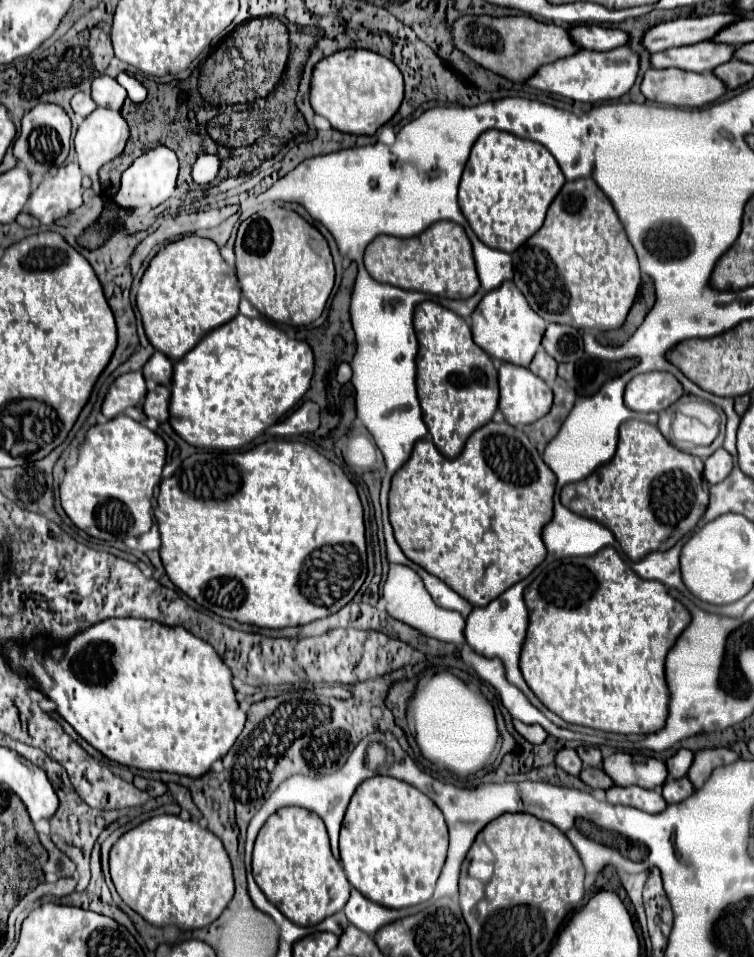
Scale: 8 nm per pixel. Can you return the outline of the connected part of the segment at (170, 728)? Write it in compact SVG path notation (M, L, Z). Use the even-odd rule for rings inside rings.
M110 618L110 620L102 620L96 622L92 628L88 628L86 632L82 632L80 636L74 636L68 642L68 648L64 648L62 658L54 660L52 656L42 654L38 648L32 646L24 646L18 648L16 644L10 644L6 648L6 658L10 660L10 664L14 668L20 666L20 670L26 670L28 674L32 674L40 686L40 690L56 702L58 706L58 714L88 742L92 744L98 752L102 752L108 760L118 762L122 766L130 766L130 768L138 768L138 770L148 770L148 772L172 772L172 774L182 774L182 776L190 776L190 778L200 778L204 776L212 764L220 758L224 758L228 754L228 750L232 748L232 744L236 742L236 738L240 736L244 722L246 722L246 714L240 710L238 700L236 700L236 692L232 686L232 672L228 670L228 666L222 662L222 658L218 656L218 652L204 640L200 640L198 636L194 636L192 632L188 632L182 626L164 626L152 620L138 620L138 618Z

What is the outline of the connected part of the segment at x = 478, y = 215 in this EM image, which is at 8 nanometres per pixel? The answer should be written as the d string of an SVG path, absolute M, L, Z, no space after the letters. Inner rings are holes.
M488 130L472 146L458 202L470 228L486 246L514 252L542 228L546 210L564 182L556 158L542 144L500 130Z

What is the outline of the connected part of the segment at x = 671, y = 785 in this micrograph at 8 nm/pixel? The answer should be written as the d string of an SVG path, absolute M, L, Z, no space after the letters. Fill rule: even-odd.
M680 778L680 780L668 780L662 786L662 794L666 798L668 804L678 804L682 800L686 800L688 796L694 794L694 786L688 778Z

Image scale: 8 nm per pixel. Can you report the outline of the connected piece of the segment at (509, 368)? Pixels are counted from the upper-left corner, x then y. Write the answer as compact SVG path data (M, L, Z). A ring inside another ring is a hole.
M504 362L500 366L500 410L512 426L526 426L548 414L552 390L528 368Z

